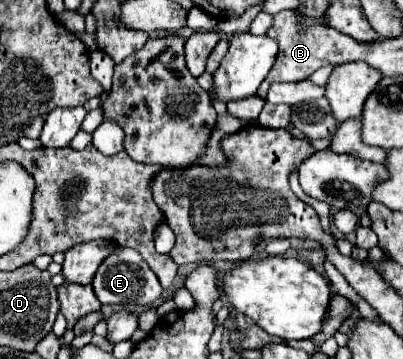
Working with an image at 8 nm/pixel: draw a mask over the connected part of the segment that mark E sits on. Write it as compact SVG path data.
M117 246L111 256L107 256L107 262L99 266L95 278L93 278L93 290L101 304L153 304L161 296L161 284L153 270L139 258L139 254L131 248Z

